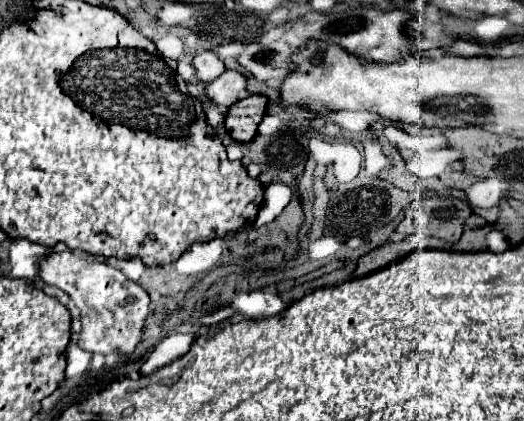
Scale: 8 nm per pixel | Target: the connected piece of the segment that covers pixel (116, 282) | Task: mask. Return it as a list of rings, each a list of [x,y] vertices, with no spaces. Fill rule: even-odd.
[[[63,251],[63,253],[51,253],[49,259],[41,263],[39,277],[45,283],[63,289],[81,309],[81,323],[83,323],[83,329],[79,333],[81,349],[101,355],[109,355],[113,351],[129,355],[137,349],[137,345],[143,339],[145,319],[151,311],[149,295],[135,281],[129,281],[125,273],[107,263],[91,263],[75,255],[73,251]]]

